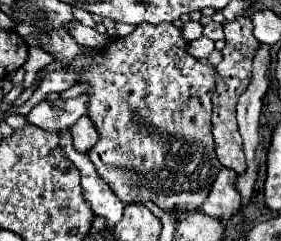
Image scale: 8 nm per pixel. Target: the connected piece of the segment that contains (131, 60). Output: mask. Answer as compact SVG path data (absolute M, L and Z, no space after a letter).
M22 22L16 26L22 38L36 38L38 46L52 54L56 62L68 60L62 68L78 70L80 78L76 84L88 84L88 116L96 124L98 142L88 152L100 178L112 188L112 192L124 202L154 202L164 212L172 210L196 210L208 196L220 162L216 158L216 142L212 138L212 94L216 92L218 74L214 66L202 64L188 52L188 42L182 30L174 24L140 24L124 38L110 40L104 48L80 46L66 28L38 30L32 24Z

